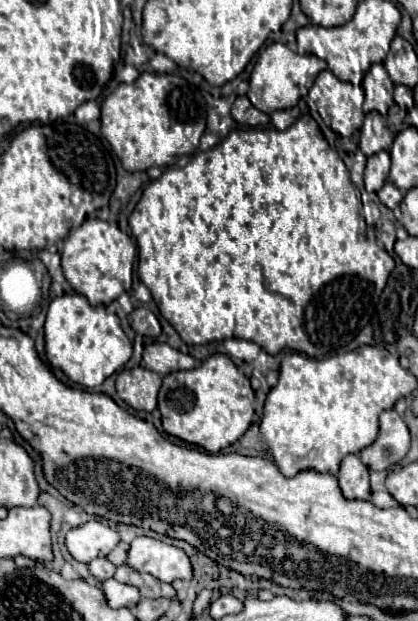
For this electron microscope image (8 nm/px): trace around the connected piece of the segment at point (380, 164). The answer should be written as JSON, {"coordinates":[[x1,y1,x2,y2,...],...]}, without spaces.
{"coordinates":[[380,151,368,157,366,171,364,171,366,191,378,193,378,189,382,189,382,185,388,181,388,173,390,173,390,153,388,151]]}

